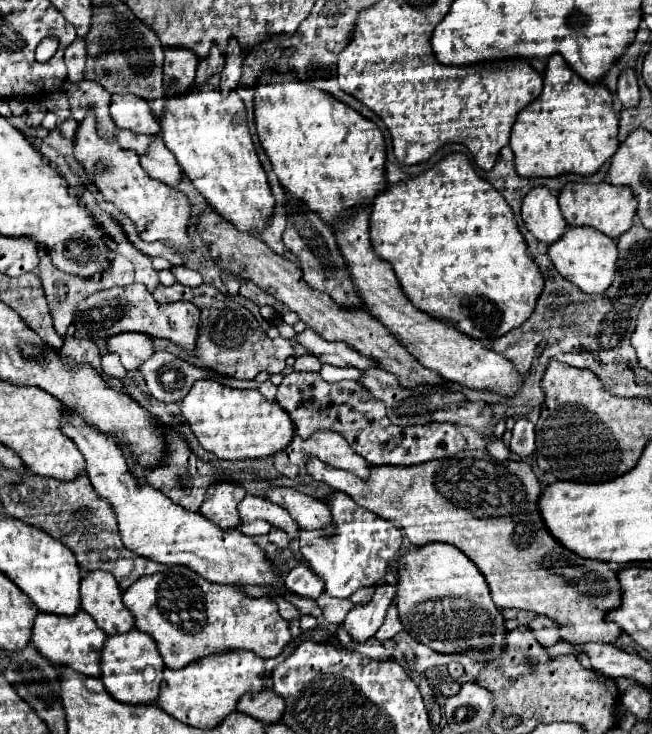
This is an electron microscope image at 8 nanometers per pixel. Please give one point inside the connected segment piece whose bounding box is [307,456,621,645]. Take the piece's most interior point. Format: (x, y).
(488, 509)

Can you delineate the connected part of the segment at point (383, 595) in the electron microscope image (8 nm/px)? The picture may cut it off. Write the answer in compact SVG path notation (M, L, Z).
M381 584L381 586L377 586L377 596L373 596L373 600L369 604L365 604L361 608L353 606L353 610L347 614L343 626L355 642L365 642L375 636L375 632L383 624L389 604L393 602L393 596L395 596L395 588L389 584Z

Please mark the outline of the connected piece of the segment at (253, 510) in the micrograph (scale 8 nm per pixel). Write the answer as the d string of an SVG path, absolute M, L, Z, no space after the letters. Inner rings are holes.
M245 496L243 502L239 504L239 514L243 522L253 522L253 520L267 520L269 524L283 528L285 532L289 532L289 536L295 540L299 528L295 524L295 520L289 516L289 512L273 502L269 502L267 498L259 498L259 496Z

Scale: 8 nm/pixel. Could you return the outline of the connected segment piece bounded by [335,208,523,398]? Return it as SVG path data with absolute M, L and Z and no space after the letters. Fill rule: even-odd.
M359 208L353 218L341 222L335 230L335 236L337 236L337 244L341 248L341 254L347 260L347 268L359 290L359 296L367 302L367 312L373 318L381 320L381 324L385 324L393 332L393 336L405 348L409 348L409 352L413 352L413 356L417 356L417 360L421 364L425 364L425 368L431 368L431 370L439 372L443 378L447 378L449 382L461 384L471 390L495 392L505 398L519 394L519 390L523 386L523 378L517 372L513 362L509 362L505 356L485 348L481 340L473 340L473 338L465 336L453 324L437 320L437 318L417 310L409 302L409 298L405 296L395 272L393 272L393 266L387 260L379 258L371 246L367 208Z

